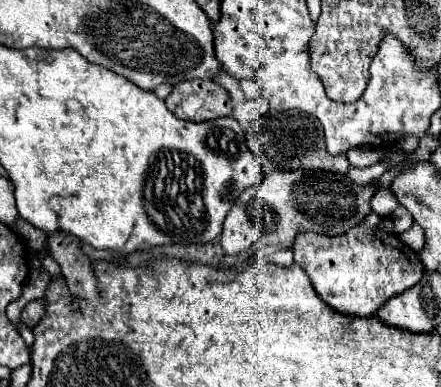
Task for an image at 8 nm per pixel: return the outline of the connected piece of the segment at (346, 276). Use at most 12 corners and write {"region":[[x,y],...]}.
{"region":[[300,233],[320,299],[370,317],[424,275],[396,233]]}

